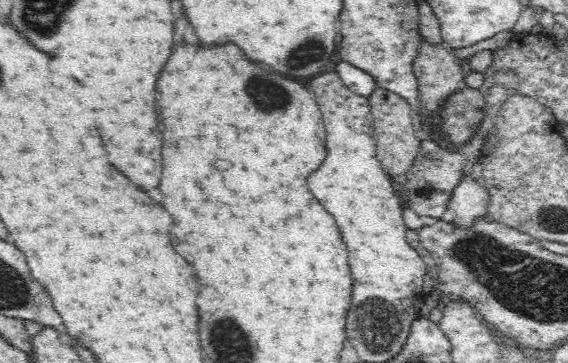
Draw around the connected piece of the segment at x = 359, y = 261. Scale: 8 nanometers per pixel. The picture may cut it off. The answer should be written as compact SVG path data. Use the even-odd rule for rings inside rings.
M334 71L312 78L308 86L316 94L316 102L324 114L328 150L322 166L314 170L316 176L308 178L308 188L326 212L334 216L342 238L346 238L344 244L350 252L348 262L354 284L390 288L386 280L416 280L416 286L422 288L427 266L406 242L403 206L395 194L398 185L376 158L367 98L348 91Z

